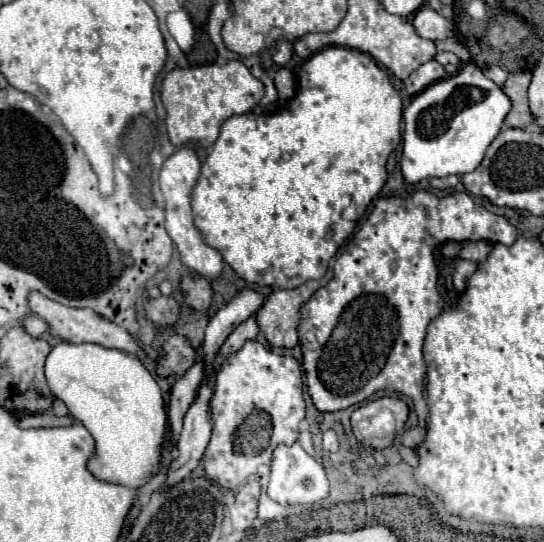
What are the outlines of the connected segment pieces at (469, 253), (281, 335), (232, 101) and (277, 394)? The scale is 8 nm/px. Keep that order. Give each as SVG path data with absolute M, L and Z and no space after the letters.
M477 240L477 242L463 242L461 244L461 256L465 260L483 260L483 256L487 256L487 248L489 248L489 242L485 240Z
M331 270L319 278L309 280L293 290L273 290L267 298L267 304L257 312L257 324L263 330L267 342L277 348L293 348L299 344L297 324L299 324L299 308L307 302L315 290L331 280Z
M231 60L225 66L197 66L175 68L169 72L161 86L163 106L167 110L167 132L171 142L179 146L203 146L209 148L217 136L221 124L235 114L247 114L263 98L265 86L255 78L243 62Z
M249 340L239 352L231 354L215 374L215 390L209 408L213 432L203 456L205 476L227 490L237 490L237 486L253 476L261 464L271 462L275 444L293 444L299 436L299 422L305 418L299 362L293 356L273 354L259 342Z

